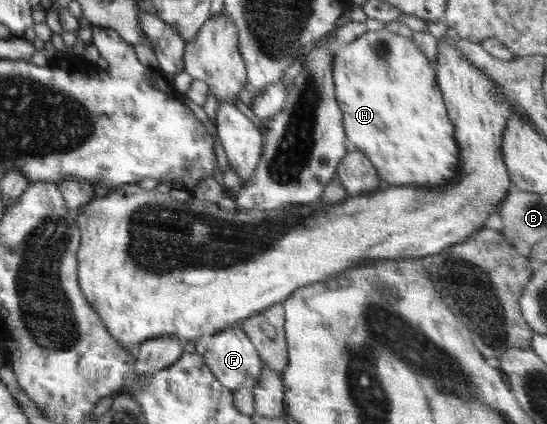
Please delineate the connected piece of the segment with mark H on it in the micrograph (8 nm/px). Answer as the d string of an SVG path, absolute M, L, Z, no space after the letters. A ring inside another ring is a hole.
M387 29L364 32L354 42L337 50L333 62L333 83L346 136L376 167L384 185L442 187L456 177L460 150L438 88L435 67L430 66L428 58L411 38Z

